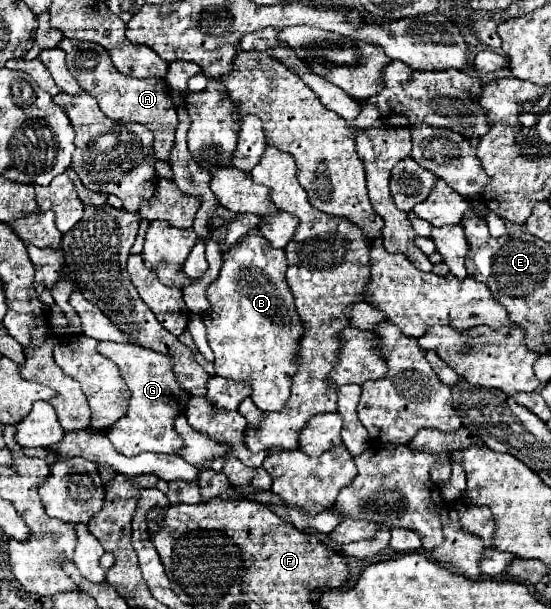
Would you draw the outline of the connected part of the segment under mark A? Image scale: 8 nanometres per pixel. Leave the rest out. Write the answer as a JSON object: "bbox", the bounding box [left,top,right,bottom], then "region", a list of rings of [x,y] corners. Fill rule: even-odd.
{"bbox":[60,39,178,161],"region":[[[62,39],[60,47],[66,51],[70,73],[78,79],[80,87],[86,93],[98,99],[98,105],[104,111],[104,115],[110,119],[128,119],[128,121],[144,123],[154,133],[156,157],[168,161],[170,149],[174,145],[174,131],[178,125],[178,117],[176,117],[176,107],[170,101],[166,81],[160,77],[150,77],[150,79],[124,77],[122,73],[118,73],[118,69],[114,69],[106,49],[94,43]]]}

